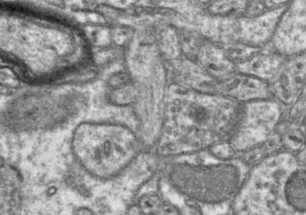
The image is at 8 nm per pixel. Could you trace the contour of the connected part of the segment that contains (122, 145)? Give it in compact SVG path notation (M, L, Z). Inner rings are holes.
M81 124L75 131L73 152L82 166L92 175L109 178L124 169L140 152L137 136L127 127L119 124Z

